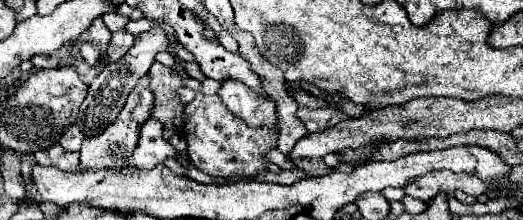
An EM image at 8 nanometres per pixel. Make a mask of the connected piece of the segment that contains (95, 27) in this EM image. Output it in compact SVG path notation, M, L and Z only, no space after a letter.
M98 17L98 19L92 21L90 29L86 29L86 31L82 33L82 37L78 37L78 41L72 41L70 45L80 45L80 43L84 43L84 41L94 43L94 45L102 45L102 43L109 45L111 36L111 31L108 31L108 27L104 25L104 21Z

